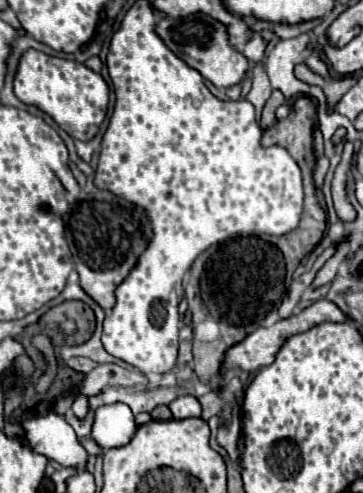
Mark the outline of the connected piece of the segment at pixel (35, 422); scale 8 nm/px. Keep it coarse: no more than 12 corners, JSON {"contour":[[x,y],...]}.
{"contour":[[57,412],[21,422],[37,454],[85,468],[87,452]]}

